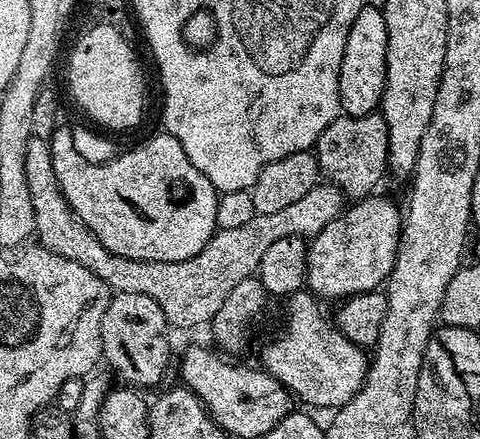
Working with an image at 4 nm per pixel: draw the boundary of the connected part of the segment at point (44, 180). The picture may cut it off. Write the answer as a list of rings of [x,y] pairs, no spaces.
[[[32,136],[27,148],[27,182],[29,191],[33,195],[37,241],[42,248],[53,251],[65,259],[73,259],[73,263],[81,263],[81,267],[85,267],[85,271],[93,271],[93,275],[97,275],[97,279],[104,281],[115,293],[149,295],[149,299],[153,299],[153,303],[157,303],[157,307],[161,307],[168,326],[175,328],[176,325],[179,329],[195,329],[198,325],[205,324],[206,321],[207,324],[214,322],[217,311],[221,311],[221,303],[225,303],[229,291],[233,291],[233,287],[237,287],[237,283],[241,283],[241,279],[249,279],[258,274],[261,255],[265,255],[266,249],[271,244],[277,243],[277,239],[282,237],[313,238],[326,225],[336,221],[345,208],[345,198],[340,189],[330,183],[320,183],[313,187],[313,191],[308,191],[303,198],[297,199],[297,203],[293,203],[281,211],[273,211],[273,215],[256,213],[255,217],[249,219],[249,223],[245,223],[242,227],[218,230],[209,239],[209,243],[205,243],[205,247],[201,247],[201,251],[193,259],[142,261],[141,259],[125,259],[125,255],[113,255],[113,251],[101,247],[101,243],[93,235],[93,231],[89,231],[89,227],[85,227],[85,223],[81,223],[81,219],[71,210],[65,195],[61,194],[60,197],[57,197],[59,184],[57,175],[53,171],[51,146],[44,138]]]

